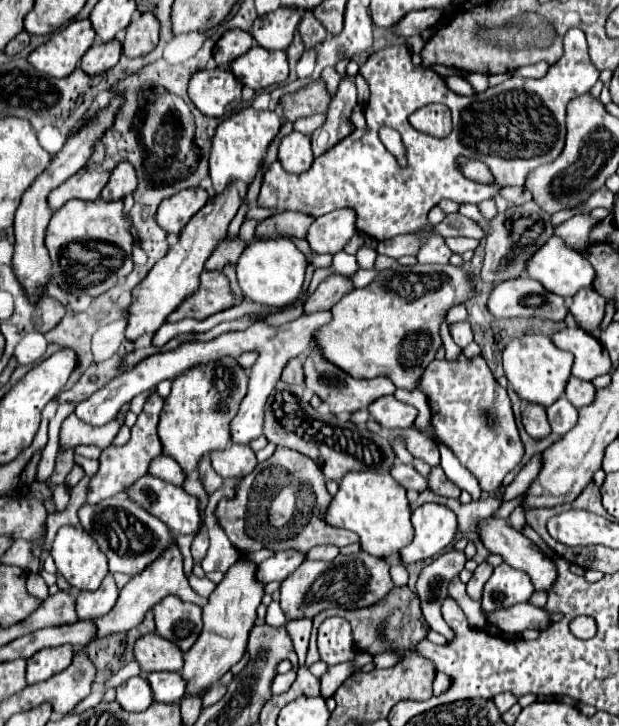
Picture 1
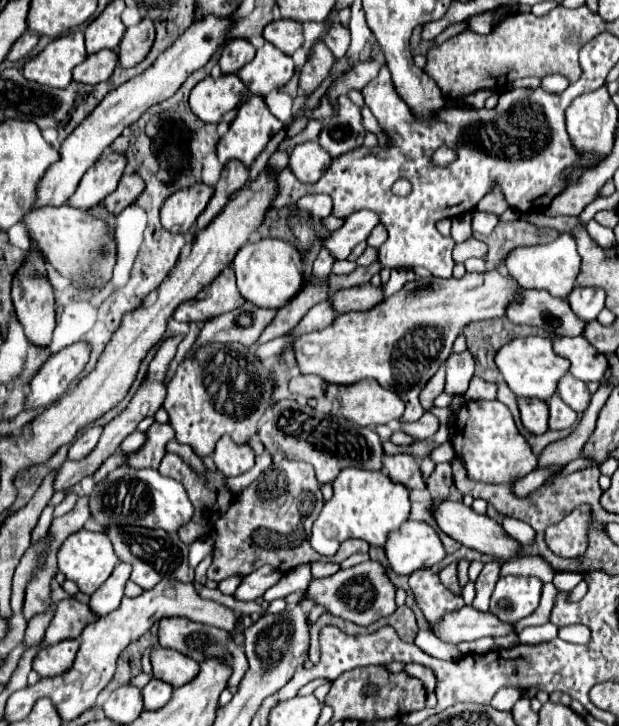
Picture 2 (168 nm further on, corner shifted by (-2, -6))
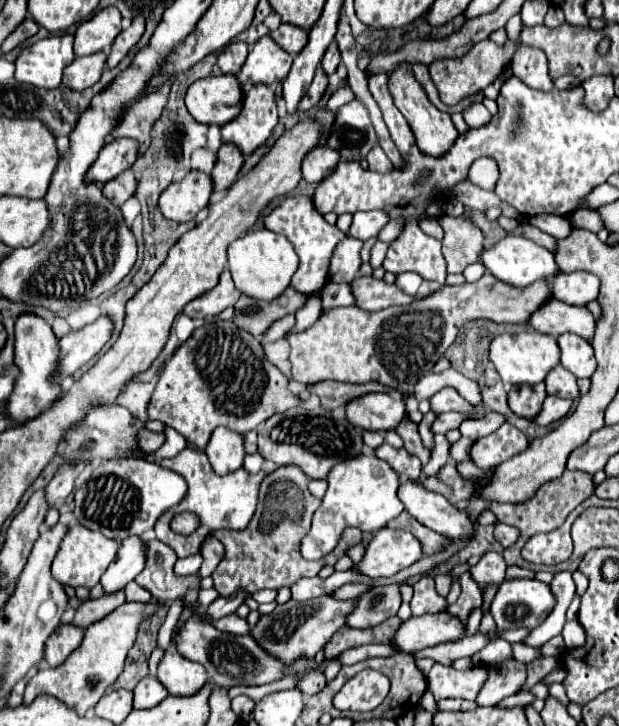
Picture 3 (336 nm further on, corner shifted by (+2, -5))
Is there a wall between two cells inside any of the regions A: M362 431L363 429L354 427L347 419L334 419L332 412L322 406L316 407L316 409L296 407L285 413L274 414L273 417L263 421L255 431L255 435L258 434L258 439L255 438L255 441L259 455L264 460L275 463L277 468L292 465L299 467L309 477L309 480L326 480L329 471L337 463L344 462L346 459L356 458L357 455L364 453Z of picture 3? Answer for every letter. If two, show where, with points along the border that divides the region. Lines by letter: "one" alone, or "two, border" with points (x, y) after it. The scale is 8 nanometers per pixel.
A: one

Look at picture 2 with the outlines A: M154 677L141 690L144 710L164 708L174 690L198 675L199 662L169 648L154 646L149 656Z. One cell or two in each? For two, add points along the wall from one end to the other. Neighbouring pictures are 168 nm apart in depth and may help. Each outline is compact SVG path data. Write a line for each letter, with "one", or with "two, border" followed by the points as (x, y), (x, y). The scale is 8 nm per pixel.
A: two, border (154, 677), (162, 679), (175, 688)

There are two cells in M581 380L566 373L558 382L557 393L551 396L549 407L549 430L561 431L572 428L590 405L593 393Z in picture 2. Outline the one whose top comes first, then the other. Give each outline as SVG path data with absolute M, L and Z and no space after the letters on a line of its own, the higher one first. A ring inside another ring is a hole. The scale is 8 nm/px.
M566 373L558 382L557 394L562 401L573 408L579 416L583 415L590 405L593 393L588 390L588 386L581 380L574 378L572 374Z
M559 394L551 396L549 407L549 430L561 431L572 428L579 421L580 416L568 404L565 404Z

